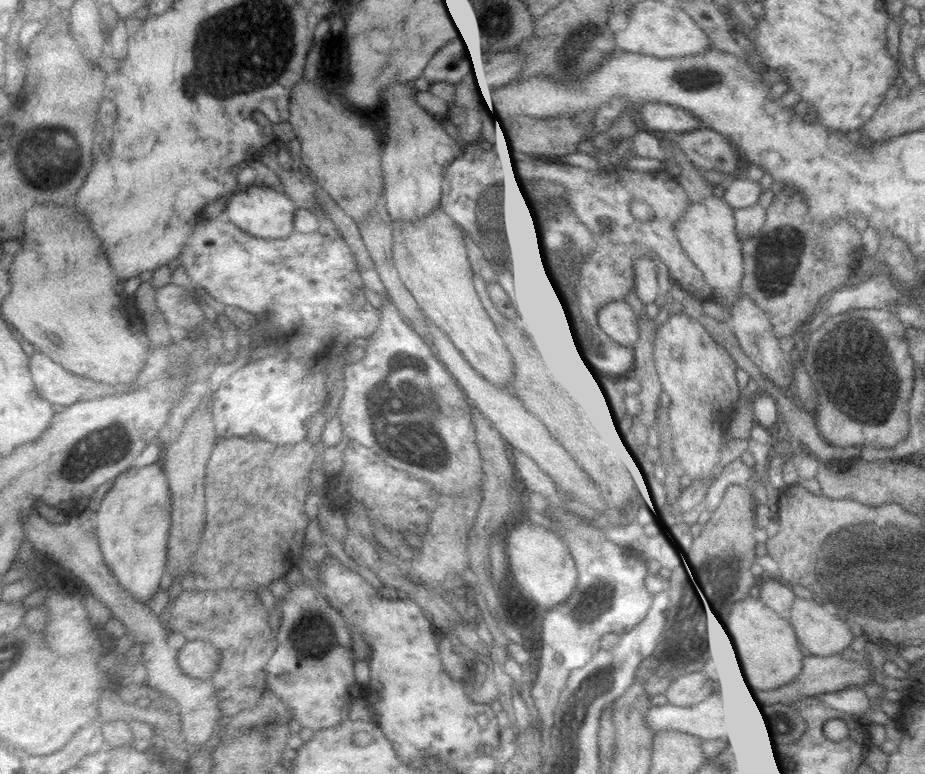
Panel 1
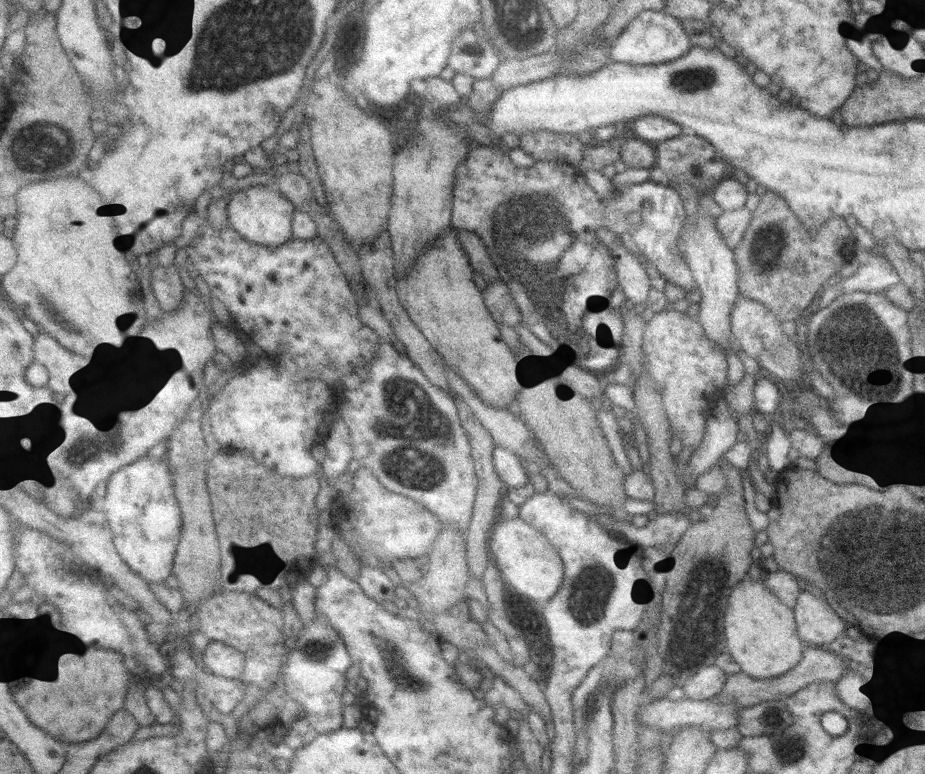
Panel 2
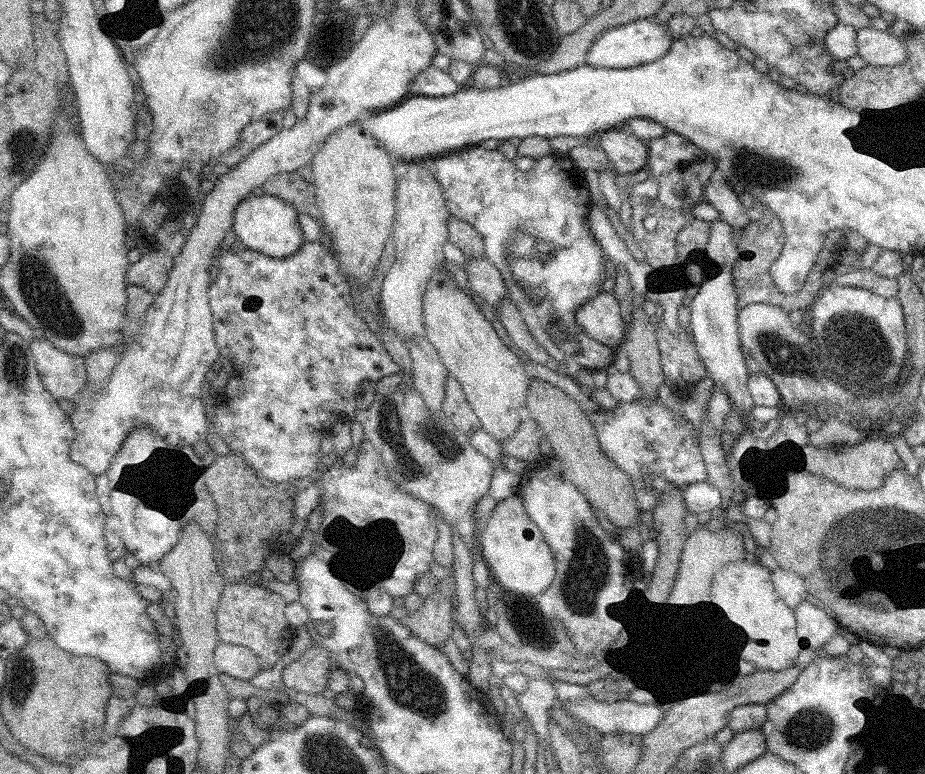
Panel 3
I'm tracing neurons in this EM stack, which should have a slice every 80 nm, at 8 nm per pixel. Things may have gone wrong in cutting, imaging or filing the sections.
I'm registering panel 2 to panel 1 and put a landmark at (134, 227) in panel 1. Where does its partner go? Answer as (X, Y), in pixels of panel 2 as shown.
(137, 211)

